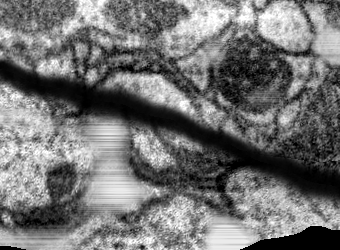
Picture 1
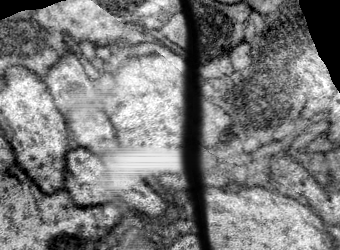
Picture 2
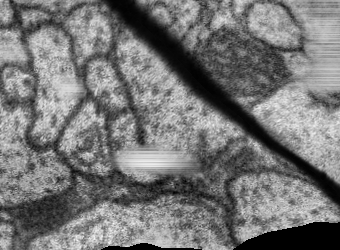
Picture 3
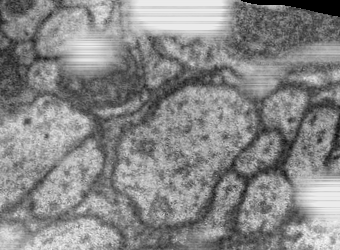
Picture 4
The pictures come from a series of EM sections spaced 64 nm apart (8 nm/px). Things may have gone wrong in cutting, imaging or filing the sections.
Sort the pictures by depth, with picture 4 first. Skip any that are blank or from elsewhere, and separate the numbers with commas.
4, 3, 1, 2

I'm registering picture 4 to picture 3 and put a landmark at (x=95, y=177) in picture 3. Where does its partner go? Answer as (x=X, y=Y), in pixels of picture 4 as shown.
(x=257, y=233)

